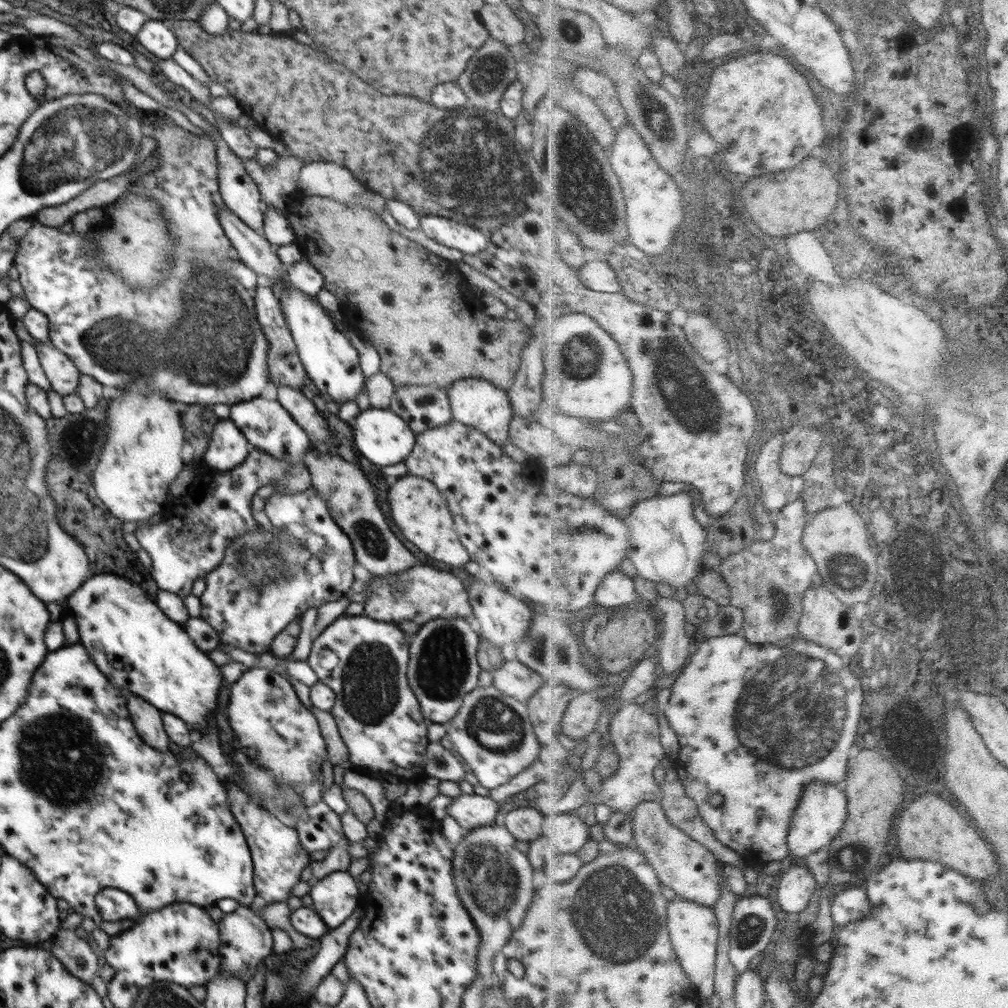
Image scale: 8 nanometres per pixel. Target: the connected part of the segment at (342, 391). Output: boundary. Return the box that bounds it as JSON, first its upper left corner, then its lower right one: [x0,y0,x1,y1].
[278,263,367,404]

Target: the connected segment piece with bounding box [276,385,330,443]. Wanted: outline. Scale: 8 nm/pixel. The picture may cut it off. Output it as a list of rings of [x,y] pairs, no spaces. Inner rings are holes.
[[[289,386],[276,387],[277,401],[290,413],[295,423],[305,430],[311,443],[330,440],[329,424],[307,395]]]

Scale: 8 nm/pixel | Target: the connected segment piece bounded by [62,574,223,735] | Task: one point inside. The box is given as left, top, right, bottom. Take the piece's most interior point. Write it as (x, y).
(133, 643)

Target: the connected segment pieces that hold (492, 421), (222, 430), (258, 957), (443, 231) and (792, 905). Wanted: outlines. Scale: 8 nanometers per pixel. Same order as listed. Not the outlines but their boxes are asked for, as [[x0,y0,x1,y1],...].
[[446,378,514,448],[200,418,250,471],[217,905,273,983],[420,215,489,254],[780,864,819,914]]

